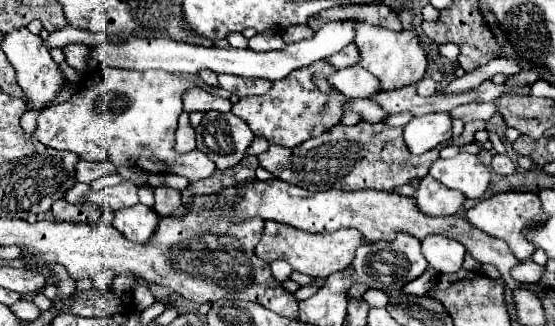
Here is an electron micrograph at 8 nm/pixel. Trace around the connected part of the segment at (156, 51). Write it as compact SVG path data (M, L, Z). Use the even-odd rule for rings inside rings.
M343 22L343 24L323 24L319 32L311 40L301 40L295 44L285 46L283 50L273 50L273 52L255 52L249 48L205 48L205 46L195 46L187 42L175 42L175 40L147 40L147 38L135 38L123 34L121 44L111 44L103 42L101 46L93 48L93 58L91 64L101 64L101 66L123 66L123 68L141 68L141 70L165 70L165 72L201 72L205 68L221 74L237 74L237 76L249 76L249 78L265 78L265 80L281 80L289 72L309 66L317 60L323 60L335 52L339 52L345 44L353 42L353 26L355 22Z

